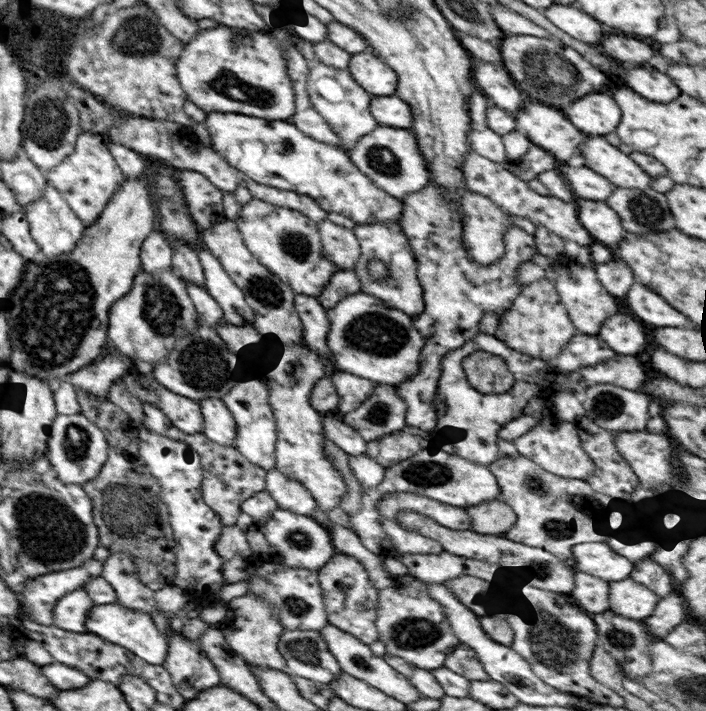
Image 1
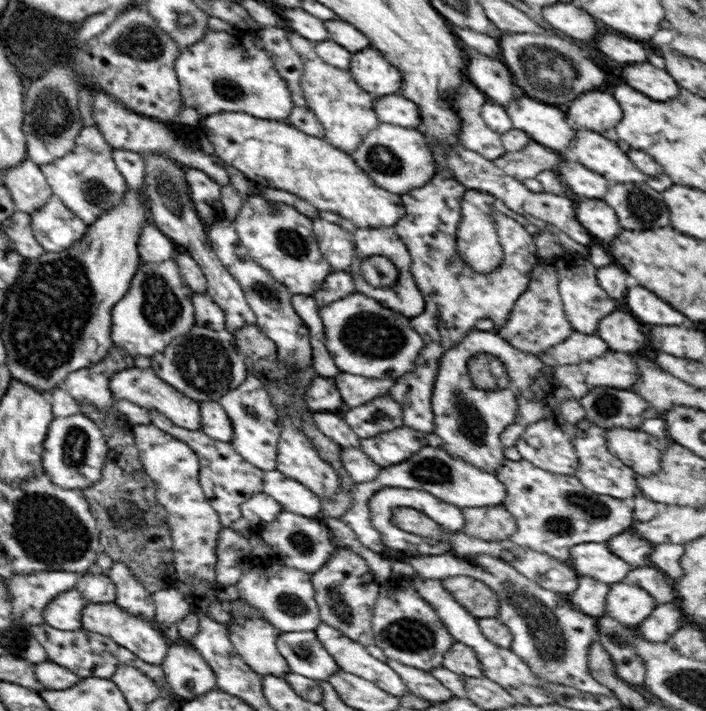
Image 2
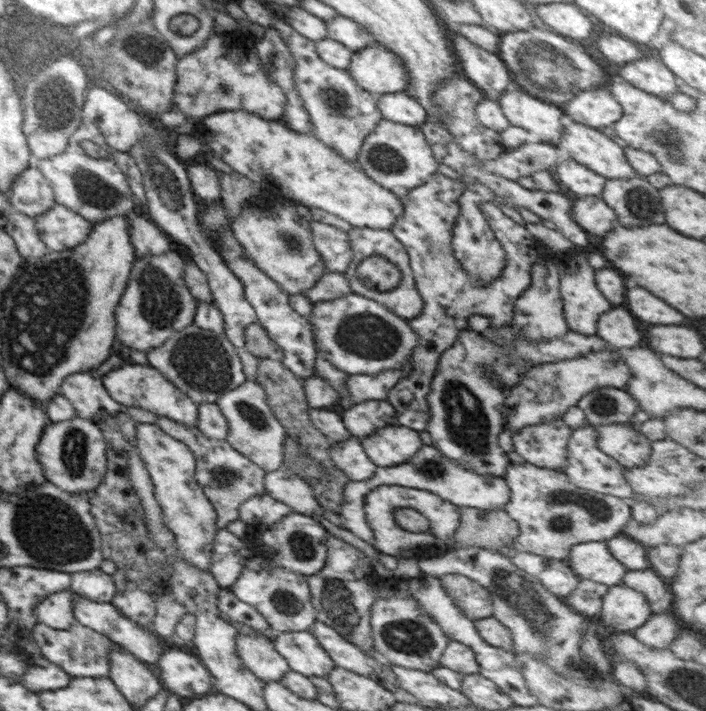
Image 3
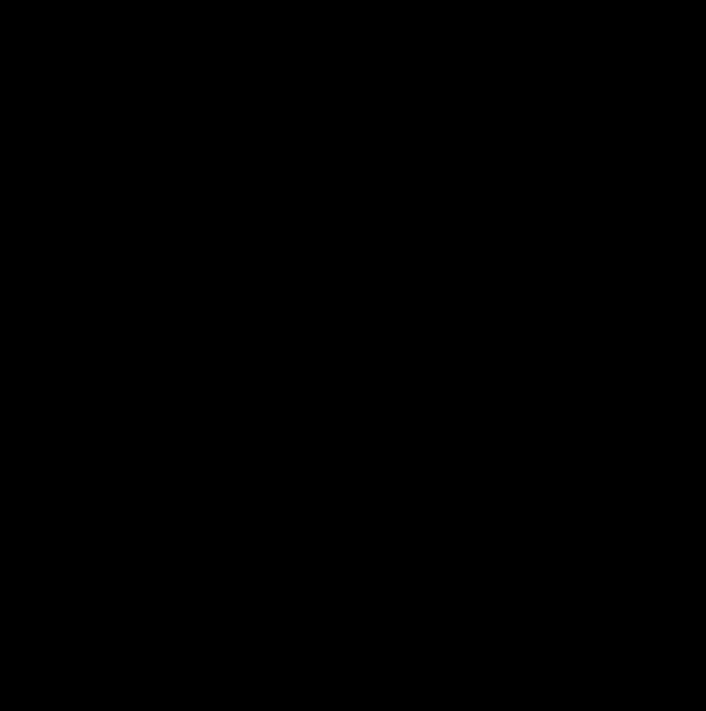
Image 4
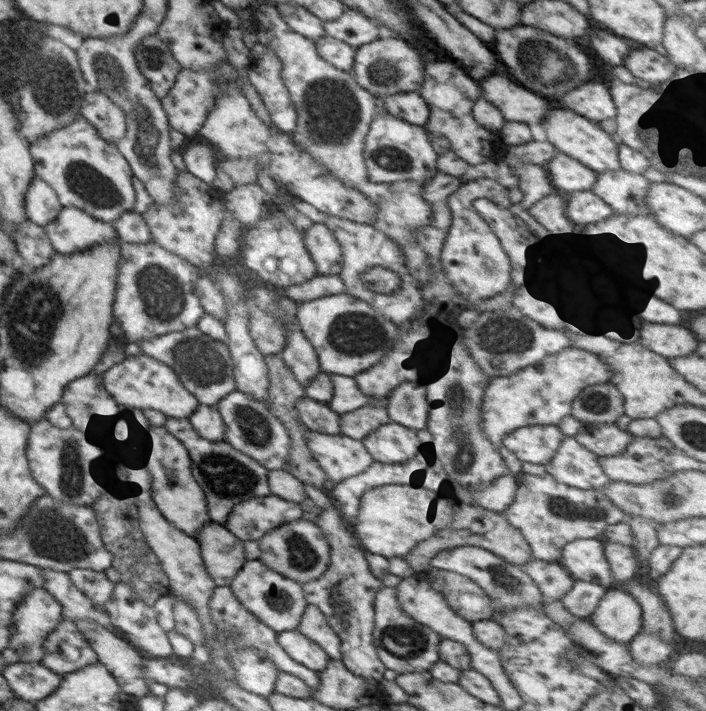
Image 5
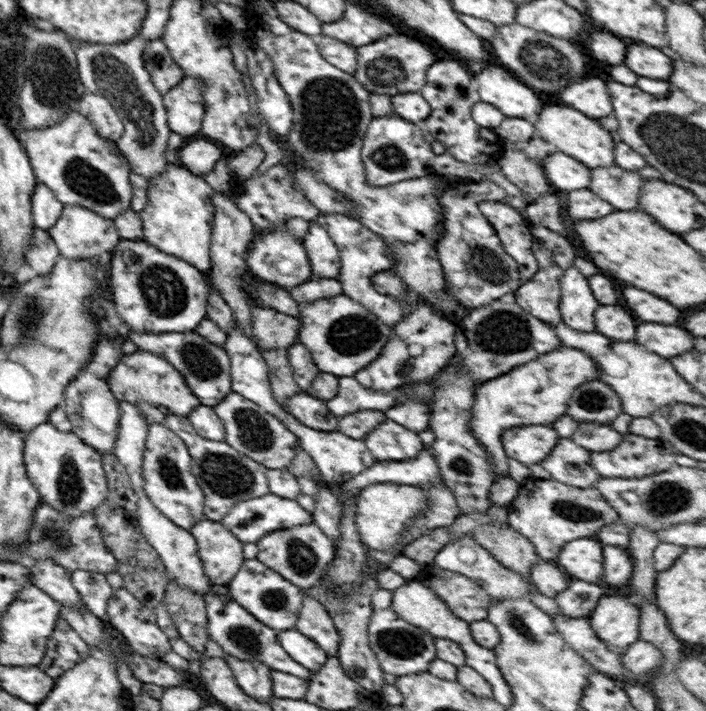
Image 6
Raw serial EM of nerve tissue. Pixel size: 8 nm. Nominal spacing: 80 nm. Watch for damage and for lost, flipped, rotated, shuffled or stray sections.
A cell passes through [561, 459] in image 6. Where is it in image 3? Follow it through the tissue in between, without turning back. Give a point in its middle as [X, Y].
[590, 469]

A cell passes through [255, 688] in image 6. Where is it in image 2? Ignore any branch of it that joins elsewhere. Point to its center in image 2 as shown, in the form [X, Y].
[255, 639]

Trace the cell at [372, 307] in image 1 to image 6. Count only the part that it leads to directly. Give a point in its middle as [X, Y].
[342, 336]

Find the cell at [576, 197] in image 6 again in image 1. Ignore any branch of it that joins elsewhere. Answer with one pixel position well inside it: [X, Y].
[604, 223]

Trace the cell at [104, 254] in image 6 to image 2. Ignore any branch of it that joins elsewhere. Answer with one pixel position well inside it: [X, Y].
[55, 228]

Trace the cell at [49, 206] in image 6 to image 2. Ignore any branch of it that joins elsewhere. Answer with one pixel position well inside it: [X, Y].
[27, 184]

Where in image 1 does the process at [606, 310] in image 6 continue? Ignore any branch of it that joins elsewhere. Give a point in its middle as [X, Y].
[625, 336]

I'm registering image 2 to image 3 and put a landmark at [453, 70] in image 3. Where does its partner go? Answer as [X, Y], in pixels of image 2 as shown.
[453, 70]

